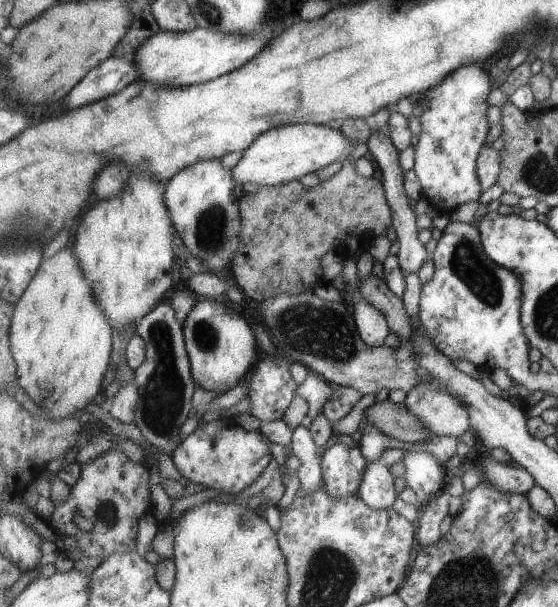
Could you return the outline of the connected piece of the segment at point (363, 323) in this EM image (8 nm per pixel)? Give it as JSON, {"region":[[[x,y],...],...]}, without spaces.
{"region":[[[365,297],[355,304],[355,320],[363,340],[372,347],[385,346],[391,329],[387,317]]]}

